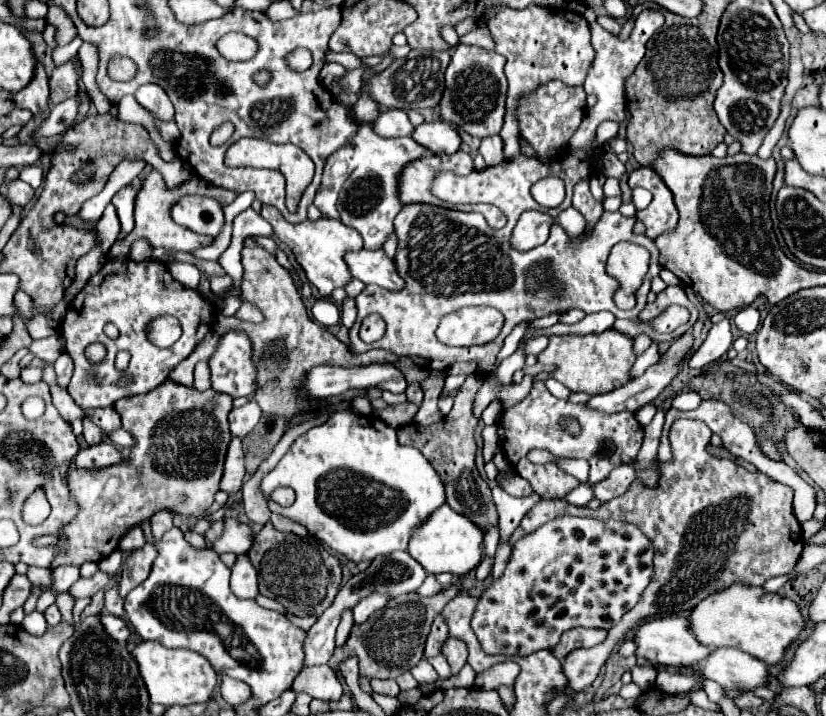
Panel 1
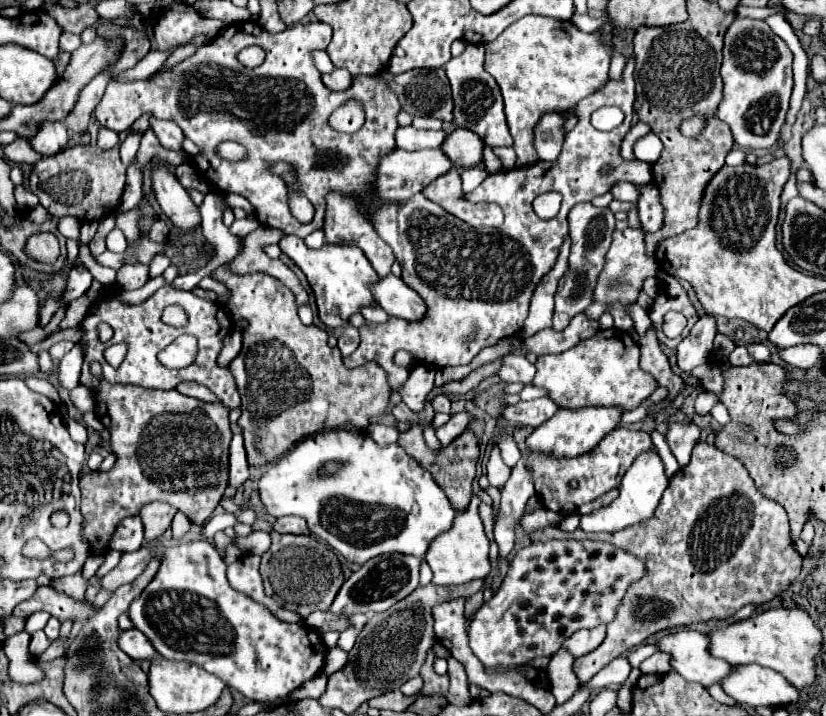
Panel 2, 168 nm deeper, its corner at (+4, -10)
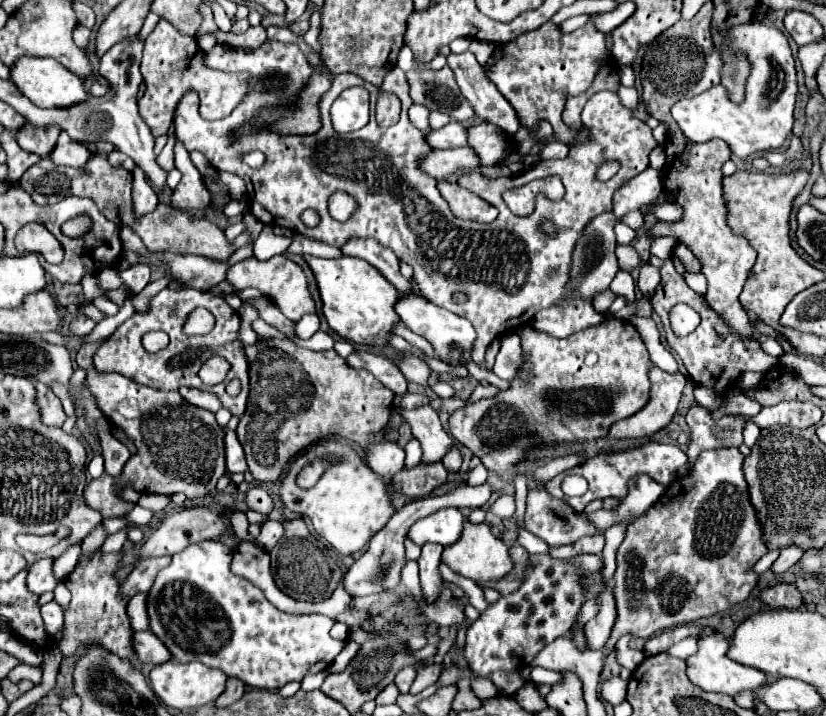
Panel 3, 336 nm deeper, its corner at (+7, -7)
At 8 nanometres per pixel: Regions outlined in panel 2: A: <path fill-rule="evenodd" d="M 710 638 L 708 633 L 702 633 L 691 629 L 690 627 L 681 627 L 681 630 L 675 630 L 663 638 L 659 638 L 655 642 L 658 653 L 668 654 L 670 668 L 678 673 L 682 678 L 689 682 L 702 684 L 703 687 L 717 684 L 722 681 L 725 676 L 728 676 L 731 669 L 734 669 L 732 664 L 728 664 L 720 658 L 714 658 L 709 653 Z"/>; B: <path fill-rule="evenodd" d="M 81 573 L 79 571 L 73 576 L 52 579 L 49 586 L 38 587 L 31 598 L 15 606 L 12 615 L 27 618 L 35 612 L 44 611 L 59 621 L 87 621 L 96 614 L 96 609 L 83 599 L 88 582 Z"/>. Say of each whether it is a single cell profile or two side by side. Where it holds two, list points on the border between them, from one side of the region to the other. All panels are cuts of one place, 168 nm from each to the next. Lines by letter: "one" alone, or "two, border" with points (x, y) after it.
A: one
B: two, border (49, 587), (65, 593), (75, 601), (83, 601)

